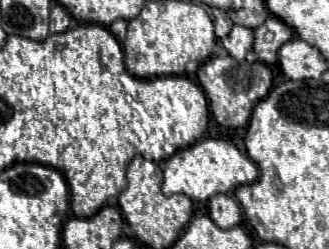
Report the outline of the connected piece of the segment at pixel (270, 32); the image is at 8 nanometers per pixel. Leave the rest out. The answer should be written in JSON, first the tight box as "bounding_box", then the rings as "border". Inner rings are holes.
{"bounding_box":[254,16,294,64],"border":[[[270,16],[262,26],[254,30],[254,52],[264,64],[276,64],[278,50],[282,44],[292,40],[294,32],[288,24],[284,24],[280,18]]]}

